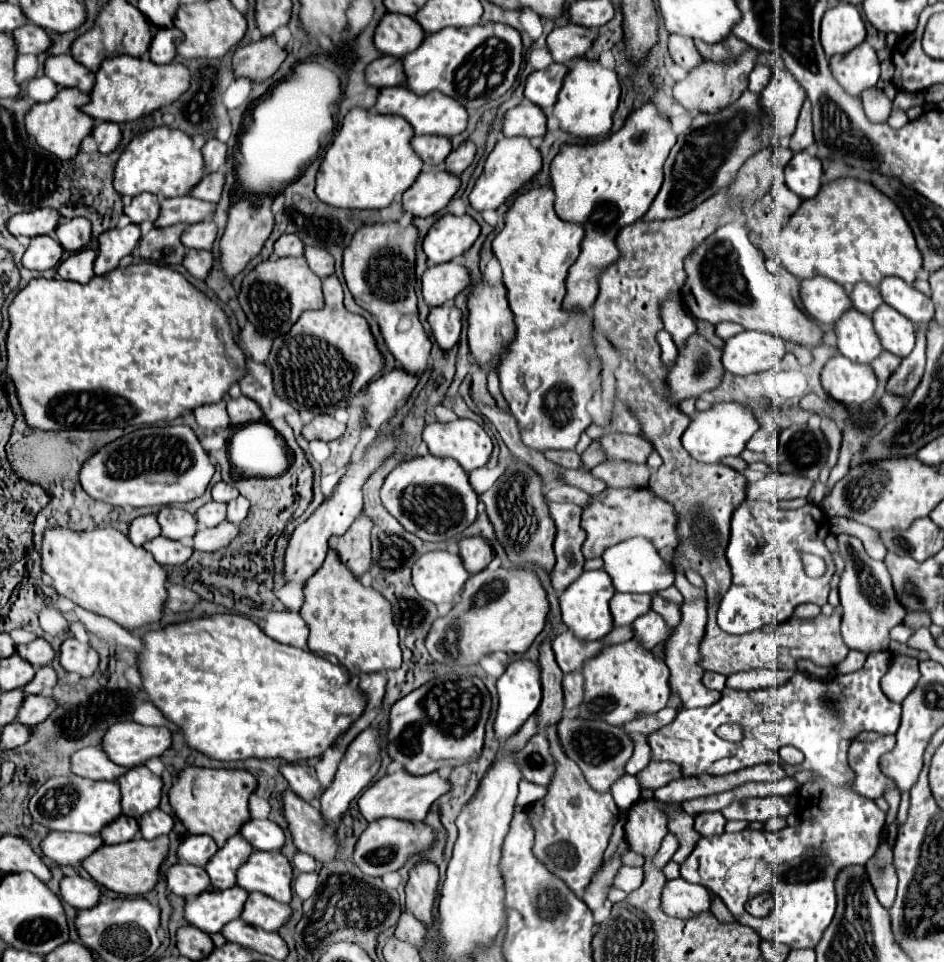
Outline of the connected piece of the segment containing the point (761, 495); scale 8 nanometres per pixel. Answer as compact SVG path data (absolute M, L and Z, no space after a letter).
M771 472L765 478L747 486L747 500L753 502L771 502L793 500L799 496L807 496L813 482L803 476L783 476L779 472Z

